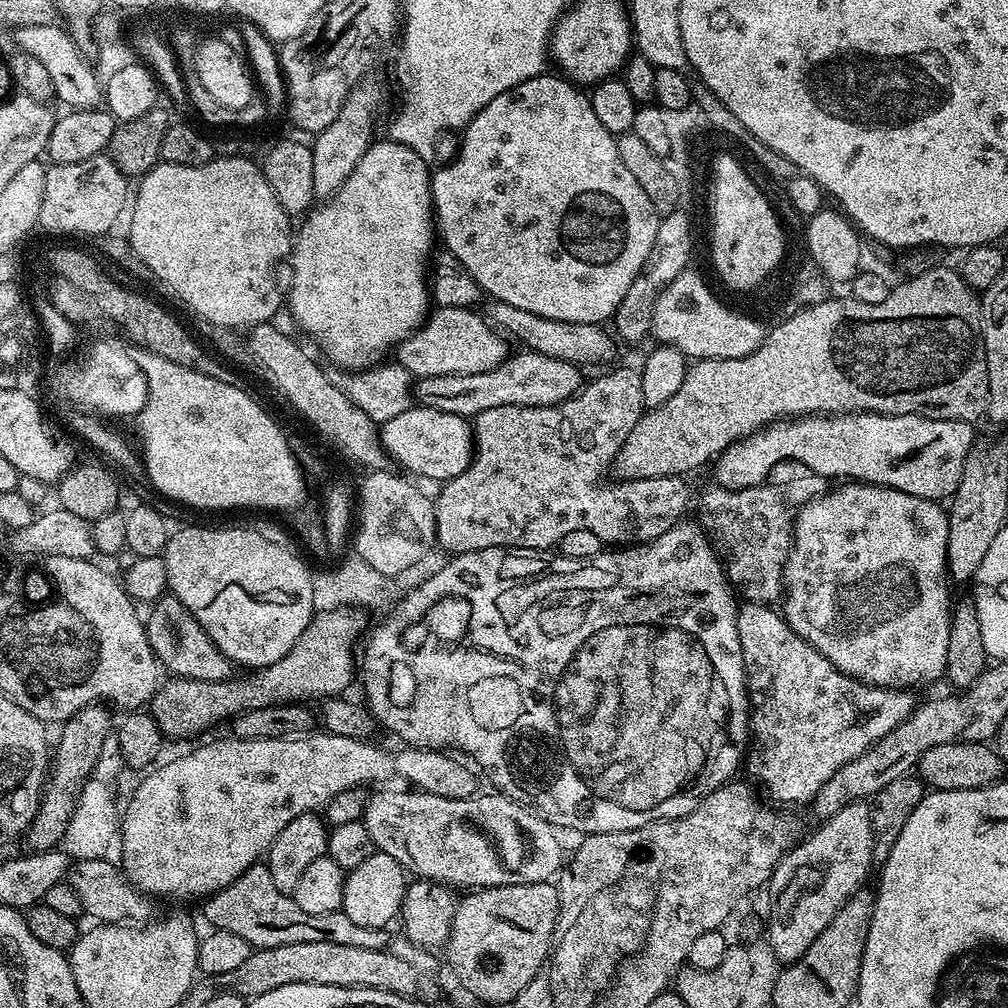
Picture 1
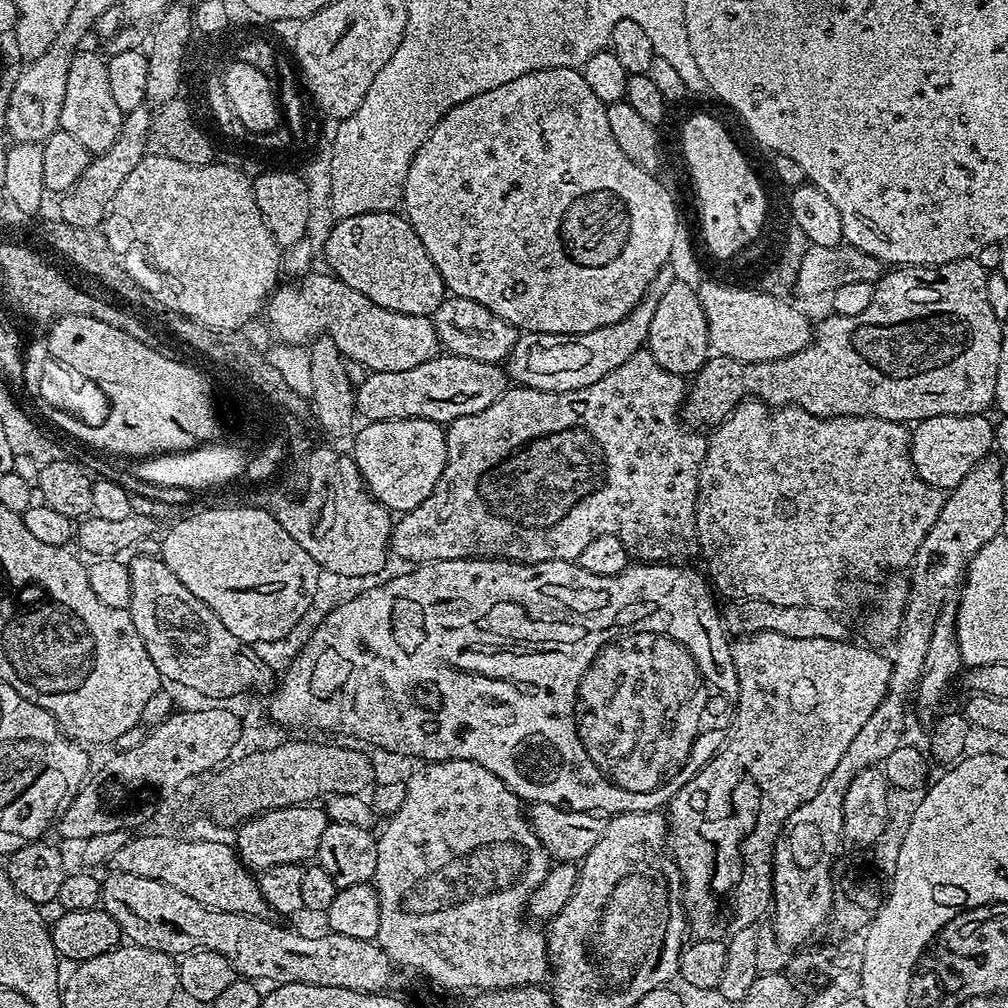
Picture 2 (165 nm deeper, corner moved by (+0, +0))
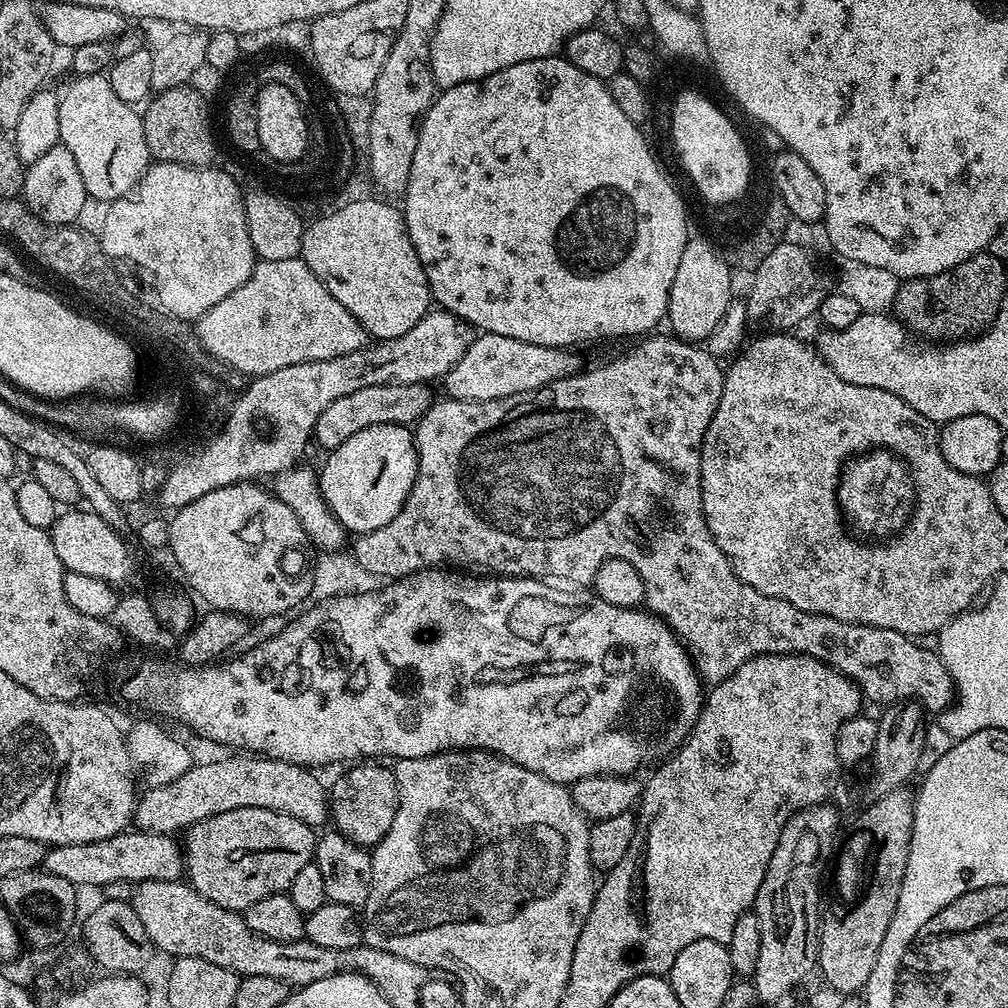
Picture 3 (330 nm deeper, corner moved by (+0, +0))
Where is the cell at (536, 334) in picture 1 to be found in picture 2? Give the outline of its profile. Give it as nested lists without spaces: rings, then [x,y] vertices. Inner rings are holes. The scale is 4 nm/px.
[[[449,295],[442,302],[442,306],[438,306],[438,310],[432,313],[430,319],[436,337],[440,340],[441,349],[447,355],[474,358],[487,364],[507,361],[518,335],[518,330],[513,324],[498,318],[498,314],[486,310],[486,306],[461,296]]]

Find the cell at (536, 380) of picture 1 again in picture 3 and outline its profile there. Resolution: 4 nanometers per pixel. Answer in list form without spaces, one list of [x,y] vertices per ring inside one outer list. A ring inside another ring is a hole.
[[[427,383],[383,384],[382,386],[362,386],[362,390],[354,390],[354,394],[345,394],[335,402],[330,402],[326,410],[322,410],[314,429],[315,443],[320,443],[324,450],[331,450],[342,442],[346,442],[346,438],[354,438],[358,430],[366,430],[370,426],[415,425],[434,403],[434,396],[428,388],[431,387]]]

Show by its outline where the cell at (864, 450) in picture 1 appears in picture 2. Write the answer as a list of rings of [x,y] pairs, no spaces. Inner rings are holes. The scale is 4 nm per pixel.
[[[987,415],[939,416],[919,421],[910,432],[912,464],[918,475],[930,486],[951,490],[974,470],[979,460],[985,459],[994,448],[994,424]]]

